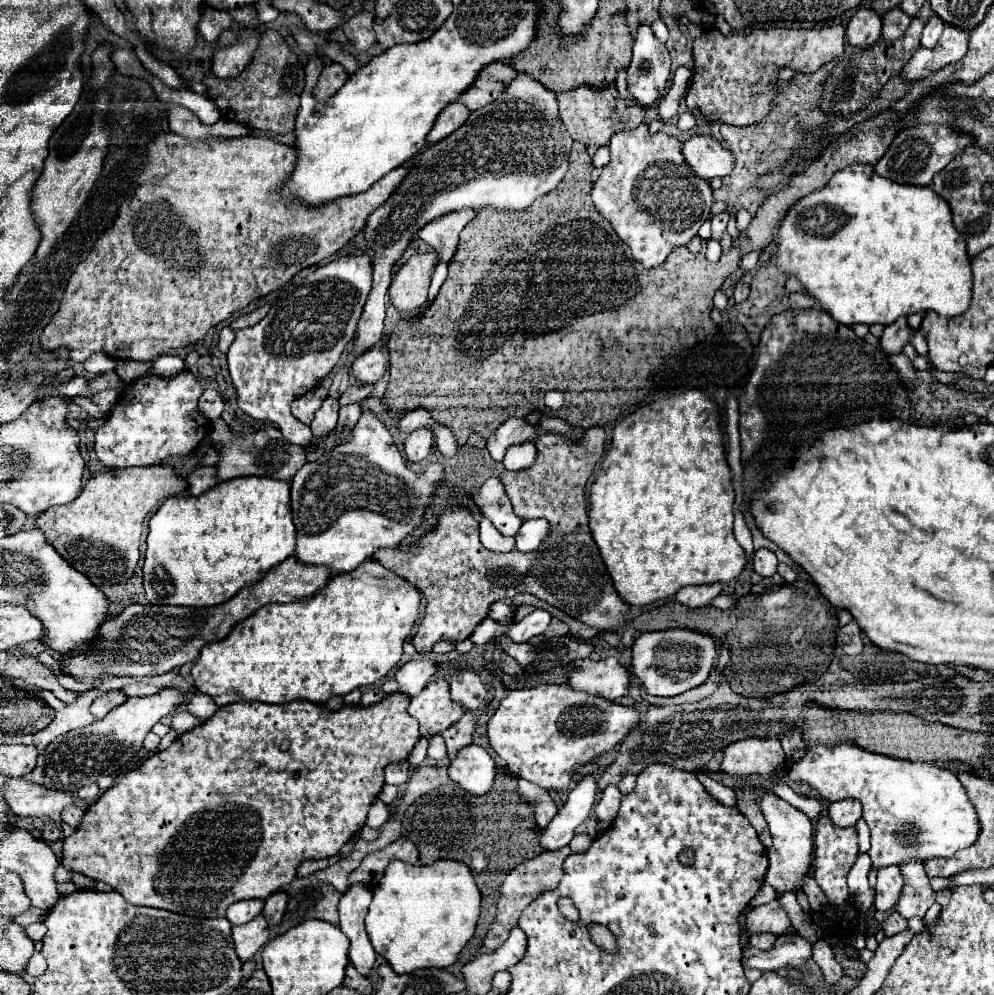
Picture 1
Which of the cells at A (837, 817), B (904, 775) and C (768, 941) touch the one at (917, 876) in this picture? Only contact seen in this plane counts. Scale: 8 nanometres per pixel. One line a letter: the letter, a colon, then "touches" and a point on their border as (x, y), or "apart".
A: apart
B: touches (910, 859)
C: apart

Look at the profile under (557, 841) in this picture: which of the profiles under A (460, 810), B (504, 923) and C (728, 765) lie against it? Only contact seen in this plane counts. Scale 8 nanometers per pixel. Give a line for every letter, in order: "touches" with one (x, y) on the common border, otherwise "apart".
A: touches (538, 840)
B: touches (555, 850)
C: apart

